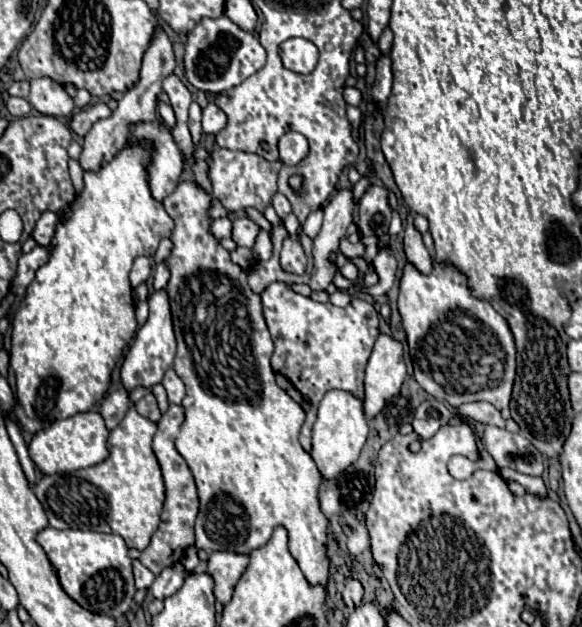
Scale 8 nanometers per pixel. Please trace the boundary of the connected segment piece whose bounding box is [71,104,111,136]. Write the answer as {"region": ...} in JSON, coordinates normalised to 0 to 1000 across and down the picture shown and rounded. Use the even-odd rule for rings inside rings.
{"region":[[[184,166],[153,169],[153,172],[146,172],[146,175],[136,175],[136,179],[122,188],[122,204],[125,204],[136,217],[146,217],[170,188],[184,188],[187,182],[191,182],[191,175],[184,172]]]}

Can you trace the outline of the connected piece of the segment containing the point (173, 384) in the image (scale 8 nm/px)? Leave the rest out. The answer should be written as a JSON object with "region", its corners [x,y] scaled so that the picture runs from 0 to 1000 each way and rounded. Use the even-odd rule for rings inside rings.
{"region":[[[287,590],[287,593],[284,593],[277,612],[280,612],[284,622],[287,622],[290,644],[311,644],[311,638],[318,635],[318,616],[314,616],[314,609],[308,606],[308,600],[304,600],[297,590]]]}

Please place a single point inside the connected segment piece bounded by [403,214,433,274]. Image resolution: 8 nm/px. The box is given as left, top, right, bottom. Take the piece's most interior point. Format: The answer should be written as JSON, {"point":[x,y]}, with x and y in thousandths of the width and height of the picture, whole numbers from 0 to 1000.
{"point":[715,402]}

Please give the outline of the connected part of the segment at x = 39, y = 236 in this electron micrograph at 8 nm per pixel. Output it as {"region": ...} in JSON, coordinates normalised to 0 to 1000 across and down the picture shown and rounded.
{"region":[[[74,338],[70,341],[70,348],[64,351],[64,360],[57,367],[57,383],[64,386],[64,392],[84,392],[101,348],[105,348],[105,338]]]}

